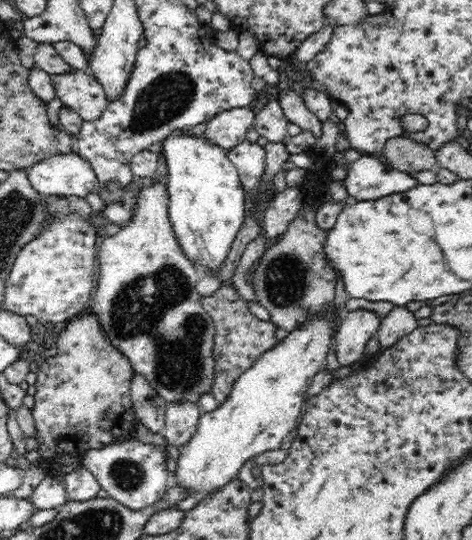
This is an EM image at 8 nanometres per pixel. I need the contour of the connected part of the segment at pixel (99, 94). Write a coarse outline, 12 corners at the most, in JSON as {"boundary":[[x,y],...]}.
{"boundary":[[88,71],[50,78],[56,98],[84,122],[109,104],[102,84]]}

